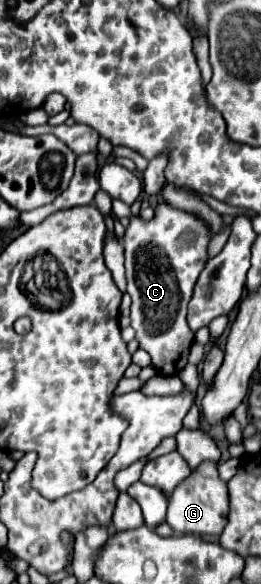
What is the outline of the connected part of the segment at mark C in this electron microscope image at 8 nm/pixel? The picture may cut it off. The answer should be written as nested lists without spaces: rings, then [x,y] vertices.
[[[168,202],[156,206],[152,220],[130,218],[132,222],[124,234],[124,250],[128,294],[132,296],[132,328],[136,330],[140,348],[152,356],[158,374],[172,376],[186,366],[194,342],[194,332],[186,322],[186,306],[200,272],[210,260],[208,244],[212,230],[200,216],[178,210]]]

